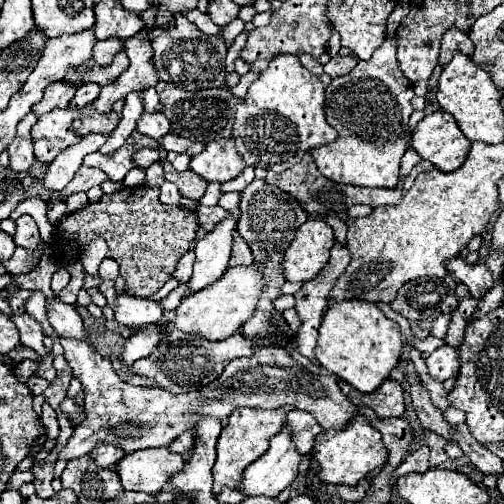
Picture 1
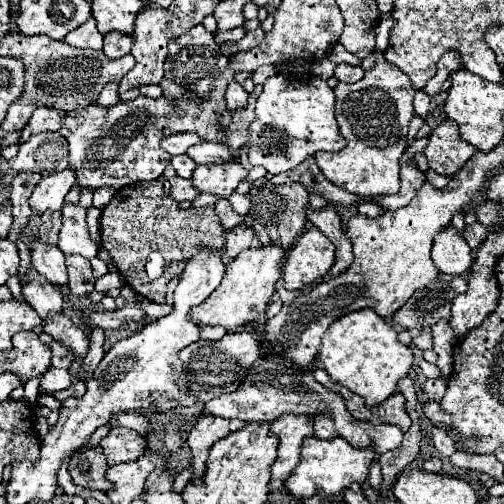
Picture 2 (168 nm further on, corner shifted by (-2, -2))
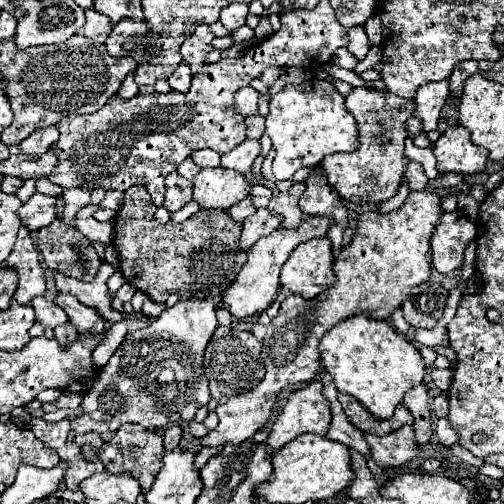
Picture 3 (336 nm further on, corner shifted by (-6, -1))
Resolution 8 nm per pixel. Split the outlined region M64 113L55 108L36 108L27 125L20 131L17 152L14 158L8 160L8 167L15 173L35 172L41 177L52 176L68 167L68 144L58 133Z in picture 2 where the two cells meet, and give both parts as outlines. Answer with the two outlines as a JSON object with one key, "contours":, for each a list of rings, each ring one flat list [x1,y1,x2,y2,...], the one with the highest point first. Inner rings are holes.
{"contours":[[[36,108,27,125,20,131,18,144,28,142,33,135,41,132,56,132,60,130,64,113,55,111,55,108]],[[58,131,33,135,28,142,18,144,17,150,16,156,8,160,8,167,15,173,35,172,45,177,66,170,68,167,68,144]]]}

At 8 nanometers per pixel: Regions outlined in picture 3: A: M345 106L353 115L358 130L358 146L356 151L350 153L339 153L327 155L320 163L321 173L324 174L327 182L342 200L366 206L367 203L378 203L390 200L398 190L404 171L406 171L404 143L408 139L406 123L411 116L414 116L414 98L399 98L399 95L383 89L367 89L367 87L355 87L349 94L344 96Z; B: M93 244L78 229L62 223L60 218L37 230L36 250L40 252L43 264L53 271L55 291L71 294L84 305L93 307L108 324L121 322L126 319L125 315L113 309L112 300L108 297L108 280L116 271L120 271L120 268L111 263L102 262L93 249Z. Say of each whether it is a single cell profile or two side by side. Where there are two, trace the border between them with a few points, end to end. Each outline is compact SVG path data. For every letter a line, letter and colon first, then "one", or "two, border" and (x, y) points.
A: one
B: two, border (102, 262), (94, 276), (86, 281), (69, 276), (59, 270), (53, 272)

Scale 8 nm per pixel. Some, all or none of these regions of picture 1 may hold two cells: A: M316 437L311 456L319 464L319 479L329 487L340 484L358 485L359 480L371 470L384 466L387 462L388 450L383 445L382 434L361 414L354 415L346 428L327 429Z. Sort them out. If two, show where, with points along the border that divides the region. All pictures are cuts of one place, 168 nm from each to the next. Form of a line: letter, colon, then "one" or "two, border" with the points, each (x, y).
A: one

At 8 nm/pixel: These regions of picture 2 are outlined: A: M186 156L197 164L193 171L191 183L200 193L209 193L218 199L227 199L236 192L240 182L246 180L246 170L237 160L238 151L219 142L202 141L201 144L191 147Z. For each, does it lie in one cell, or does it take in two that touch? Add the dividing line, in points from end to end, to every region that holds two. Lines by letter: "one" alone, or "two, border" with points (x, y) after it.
A: two, border (236, 159), (223, 163), (197, 165)

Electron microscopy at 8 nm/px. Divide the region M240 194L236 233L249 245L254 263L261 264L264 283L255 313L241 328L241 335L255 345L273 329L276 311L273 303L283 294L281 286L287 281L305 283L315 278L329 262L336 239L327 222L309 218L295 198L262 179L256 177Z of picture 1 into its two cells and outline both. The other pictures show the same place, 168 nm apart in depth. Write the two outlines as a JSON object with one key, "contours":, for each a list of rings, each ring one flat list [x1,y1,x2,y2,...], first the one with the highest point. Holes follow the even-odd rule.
{"contours":[[[257,177,240,194,239,223,237,223,236,233,249,245,254,263,261,264,264,283,262,296,260,296,255,313,241,328,241,335,255,345,256,341,267,337,267,334,273,329,276,311,273,303,282,296,281,286,287,282,283,270,284,254,289,248,289,244,295,239,299,226,302,226,309,219,309,215,305,213,305,210,302,210,295,198,290,197,290,194,286,194,276,186,266,184,264,180]],[[309,218,299,226,283,259,285,278,289,282,308,282,315,278,330,259,335,244,333,228,324,220]]]}

